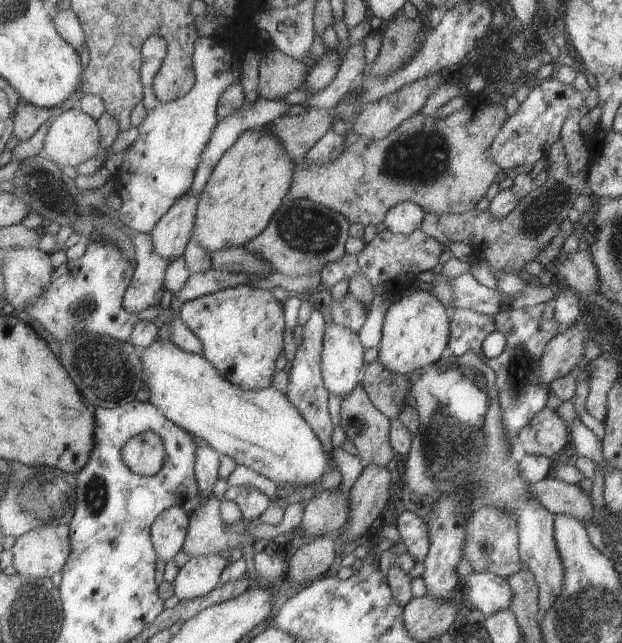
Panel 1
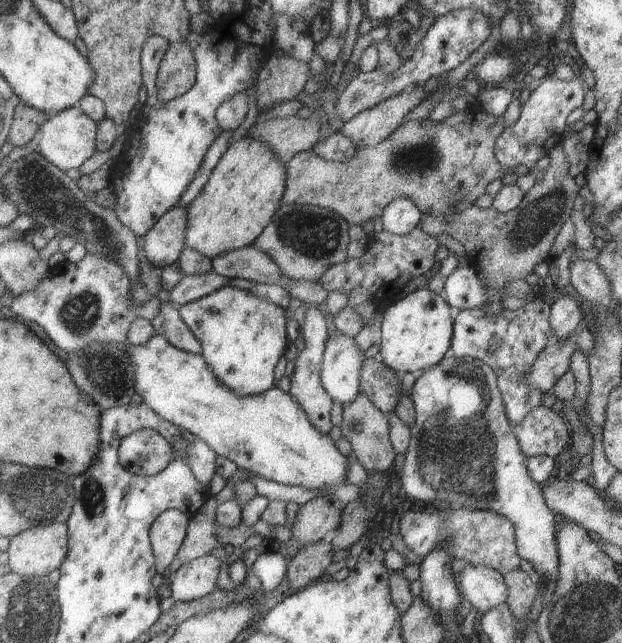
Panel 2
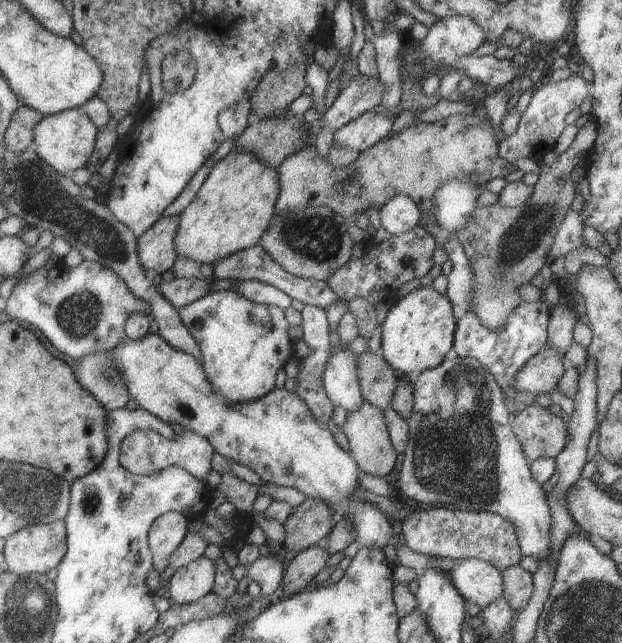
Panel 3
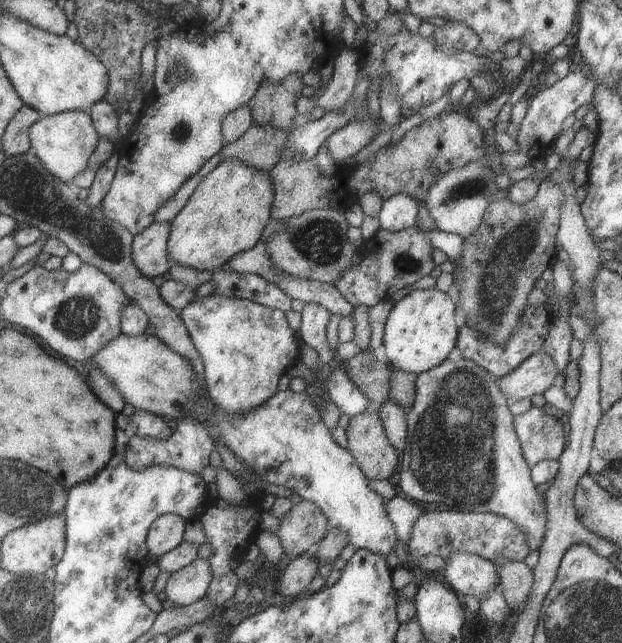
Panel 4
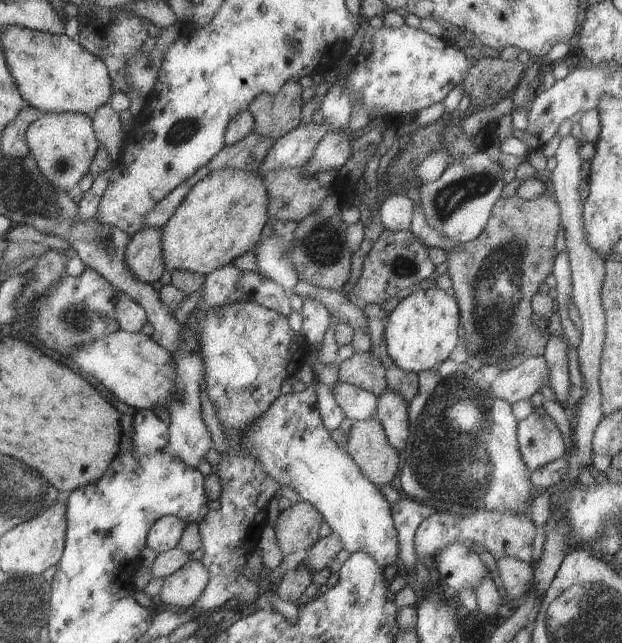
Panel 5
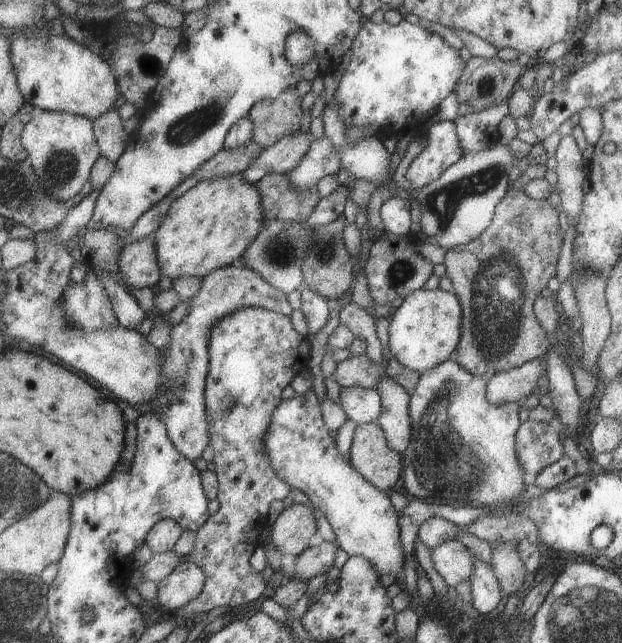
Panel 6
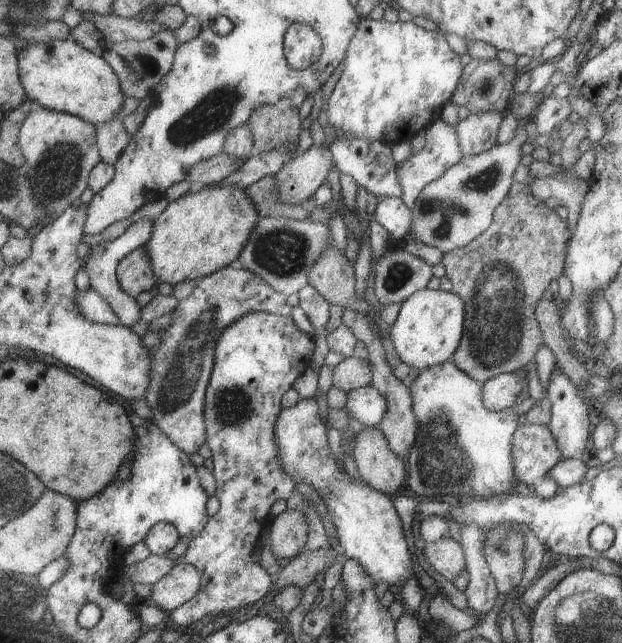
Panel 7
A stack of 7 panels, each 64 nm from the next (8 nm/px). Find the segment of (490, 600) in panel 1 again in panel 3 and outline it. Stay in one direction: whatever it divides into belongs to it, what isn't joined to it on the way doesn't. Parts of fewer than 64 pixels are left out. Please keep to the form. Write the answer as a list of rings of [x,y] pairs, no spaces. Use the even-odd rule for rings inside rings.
[[[477,558],[455,559],[452,569],[446,573],[459,595],[465,601],[477,604],[479,609],[485,608],[491,600],[497,600],[499,596],[502,596],[503,586],[500,572],[483,560]]]

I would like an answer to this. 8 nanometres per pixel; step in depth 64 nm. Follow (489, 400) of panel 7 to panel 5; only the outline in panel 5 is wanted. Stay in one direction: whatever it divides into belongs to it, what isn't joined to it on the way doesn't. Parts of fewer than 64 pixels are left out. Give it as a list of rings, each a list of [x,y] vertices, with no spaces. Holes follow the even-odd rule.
[[[531,355],[506,371],[499,371],[490,383],[490,394],[513,404],[548,386],[549,371],[542,355]]]

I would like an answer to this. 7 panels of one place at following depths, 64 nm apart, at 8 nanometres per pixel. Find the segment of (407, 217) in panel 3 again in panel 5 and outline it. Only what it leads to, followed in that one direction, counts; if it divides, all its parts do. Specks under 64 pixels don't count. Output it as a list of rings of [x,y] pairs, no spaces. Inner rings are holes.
[[[391,193],[378,207],[381,224],[388,231],[402,231],[409,228],[414,202],[407,194]]]

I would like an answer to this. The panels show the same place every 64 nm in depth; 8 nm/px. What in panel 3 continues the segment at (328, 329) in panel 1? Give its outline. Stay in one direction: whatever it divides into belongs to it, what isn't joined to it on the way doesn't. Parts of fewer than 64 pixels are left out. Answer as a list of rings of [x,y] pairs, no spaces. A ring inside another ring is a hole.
[[[340,343],[331,348],[321,381],[331,404],[342,408],[347,415],[359,410],[363,404],[357,382],[357,355],[345,344]]]

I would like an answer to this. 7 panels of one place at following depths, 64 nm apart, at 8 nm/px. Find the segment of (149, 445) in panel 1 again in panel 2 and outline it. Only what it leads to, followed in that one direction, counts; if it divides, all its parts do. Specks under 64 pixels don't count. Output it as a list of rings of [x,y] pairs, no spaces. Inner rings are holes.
[[[146,428],[131,432],[121,438],[118,447],[118,462],[124,470],[133,475],[158,474],[173,458],[173,448],[169,442]]]

